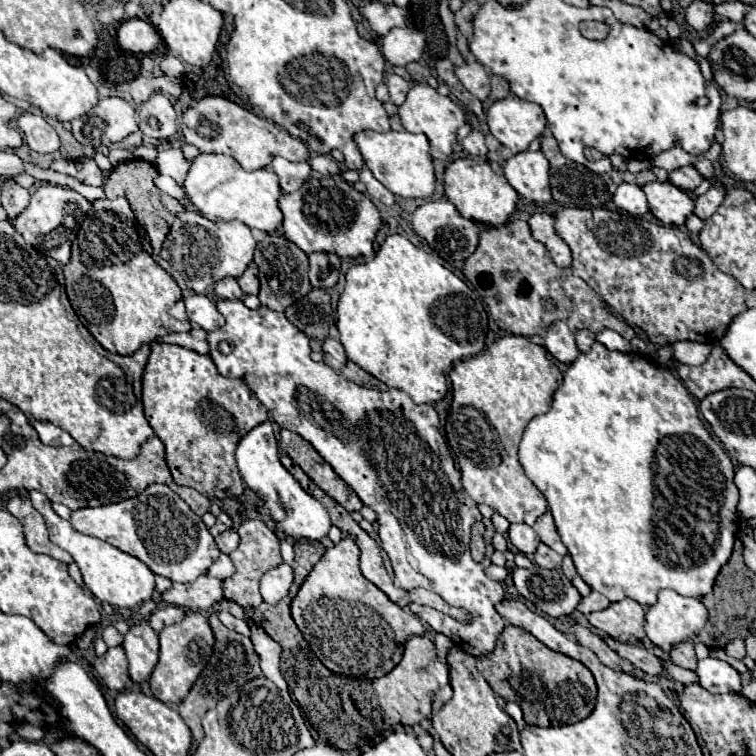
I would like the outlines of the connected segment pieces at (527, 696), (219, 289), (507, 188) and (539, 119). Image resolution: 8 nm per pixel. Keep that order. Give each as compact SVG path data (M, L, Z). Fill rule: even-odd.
M511 624L505 626L501 638L503 650L513 654L515 658L513 664L509 662L511 668L509 686L517 694L515 702L521 704L527 724L535 726L575 724L593 712L597 704L597 684L587 666L583 666L579 660L573 660L561 652L547 648L533 634Z
M221 278L217 284L215 284L215 294L219 298L227 298L227 300L239 300L243 296L239 284L235 278Z
M459 158L445 170L445 194L457 212L469 220L501 226L515 212L519 194L503 176L503 168L497 162L485 158Z
M513 94L493 102L487 110L489 132L515 154L527 150L529 144L541 136L545 124L547 120L539 104L521 100Z

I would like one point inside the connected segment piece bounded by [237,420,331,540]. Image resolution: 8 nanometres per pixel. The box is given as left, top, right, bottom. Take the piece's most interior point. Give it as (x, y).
(296, 513)

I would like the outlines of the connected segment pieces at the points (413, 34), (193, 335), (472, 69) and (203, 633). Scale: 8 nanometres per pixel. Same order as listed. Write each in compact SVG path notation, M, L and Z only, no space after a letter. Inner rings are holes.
M393 28L383 40L381 50L391 66L407 66L417 62L425 48L425 34L417 28Z
M193 326L189 332L183 332L183 334L167 334L163 338L163 342L189 348L189 350L193 350L197 354L207 354L209 352L207 332L203 328L197 328L197 326Z
M479 62L463 64L463 66L455 68L455 76L457 76L459 82L461 82L473 96L477 96L481 102L485 102L485 100L489 98L489 92L491 92L489 74L483 70L483 66L481 66Z
M189 612L181 624L173 624L169 628L163 628L159 634L161 650L159 650L159 662L151 672L149 686L155 698L169 706L177 706L191 690L195 684L197 676L205 668L211 652L213 652L213 642L215 636L211 632L211 626L207 618L199 612Z

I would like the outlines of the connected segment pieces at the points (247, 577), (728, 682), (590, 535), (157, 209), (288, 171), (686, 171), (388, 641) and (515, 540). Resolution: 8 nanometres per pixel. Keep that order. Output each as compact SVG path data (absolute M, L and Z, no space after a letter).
M245 520L239 528L237 528L239 536L241 536L241 544L235 552L229 554L229 558L235 564L235 574L227 580L223 580L223 594L227 600L237 602L243 608L257 608L259 606L259 580L265 572L269 572L271 568L279 566L281 554L279 554L279 538L277 534L267 528L261 520Z
M711 656L705 660L699 660L697 676L699 676L699 684L713 694L741 692L741 676L725 660L711 658Z
M595 342L591 350L585 354L581 352L575 362L567 368L563 374L563 384L553 394L551 410L543 416L535 416L529 426L523 432L523 440L519 444L519 462L523 464L527 476L533 480L533 484L545 494L547 504L551 508L551 514L555 518L557 532L567 546L575 568L579 576L597 592L607 596L611 602L619 602L623 598L633 598L641 606L653 606L657 602L657 594L663 588L671 588L681 596L693 596L703 598L705 594L713 592L715 578L719 570L727 564L733 552L733 542L739 530L739 492L733 484L735 466L725 454L723 446L713 440L709 430L699 418L699 410L687 392L687 388L681 384L681 380L665 366L655 364L643 354L635 352L617 352L609 350L603 344Z
M131 160L127 164L119 164L111 170L109 178L107 178L107 184L105 184L105 194L107 198L117 198L117 196L125 196L135 212L135 220L147 230L149 238L151 238L151 246L153 246L153 258L159 260L159 252L161 252L161 246L169 234L169 228L173 224L173 220L177 218L179 212L183 212L185 208L181 206L179 200L163 194L157 186L155 186L155 176L157 176L157 170L153 164L145 162L145 160Z
M277 156L271 162L271 168L279 176L283 192L295 192L295 190L299 190L301 184L311 174L311 166L307 162L289 162L289 160L281 158L281 156Z
M683 166L683 168L673 170L669 174L669 182L675 184L677 188L681 188L681 190L693 192L703 182L703 176L697 172L695 166Z
M347 536L327 548L315 564L291 602L291 616L315 656L331 672L353 678L381 678L389 674L401 662L407 638L411 634L425 634L425 626L413 612L391 602L385 592L361 574L359 548Z
M511 524L511 528L509 528L509 540L511 540L511 544L519 552L523 552L527 556L531 556L537 550L539 542L541 542L539 536L537 536L537 532L531 526L527 526L527 524Z

